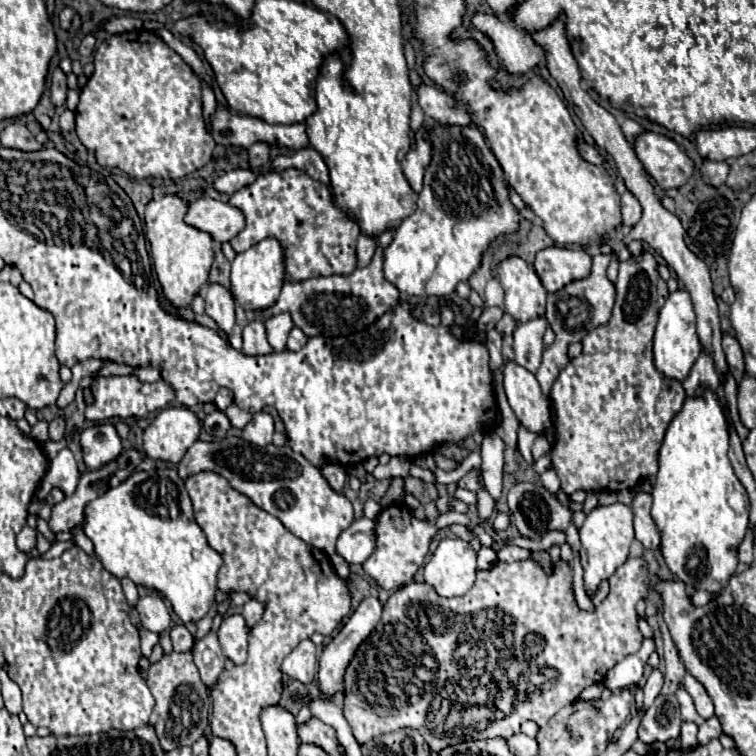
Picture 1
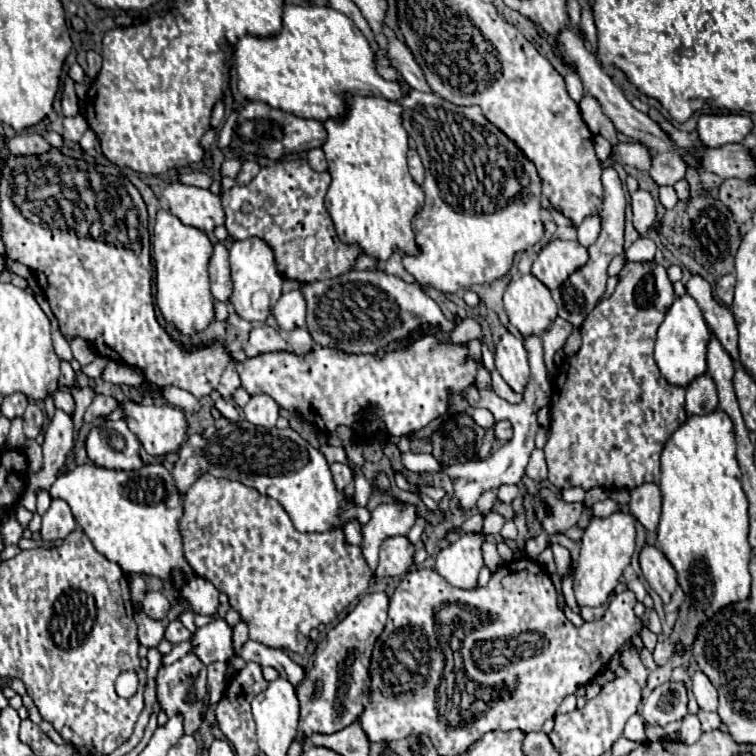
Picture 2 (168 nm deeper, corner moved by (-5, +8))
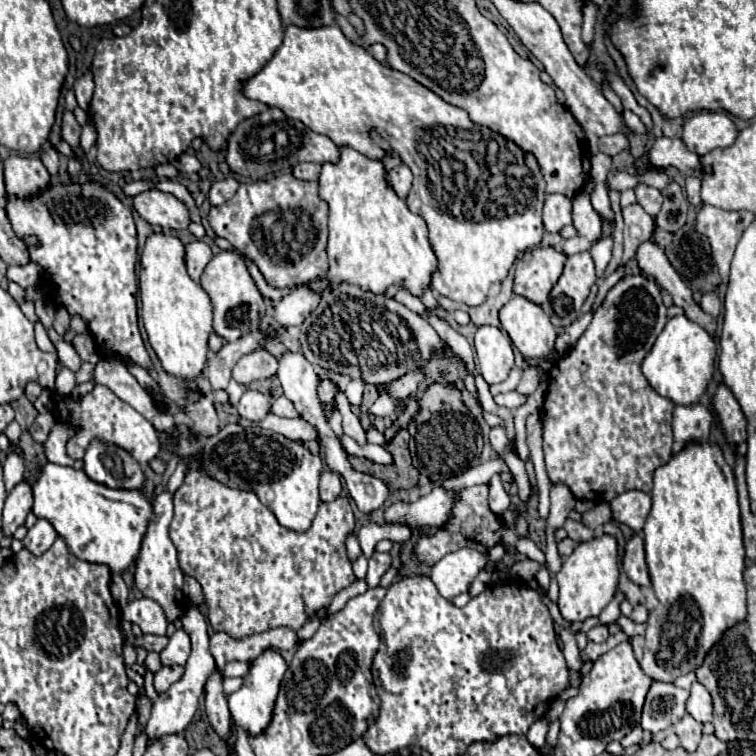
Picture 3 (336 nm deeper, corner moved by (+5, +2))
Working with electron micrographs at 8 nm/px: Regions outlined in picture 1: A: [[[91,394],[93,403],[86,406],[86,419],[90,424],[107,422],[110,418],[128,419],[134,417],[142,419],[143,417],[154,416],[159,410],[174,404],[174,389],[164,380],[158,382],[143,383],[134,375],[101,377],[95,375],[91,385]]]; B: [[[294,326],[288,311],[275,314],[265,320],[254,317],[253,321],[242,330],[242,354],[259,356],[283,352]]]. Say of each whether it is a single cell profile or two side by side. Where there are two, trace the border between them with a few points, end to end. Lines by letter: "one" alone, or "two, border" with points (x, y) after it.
A: one
B: two, border (264, 320), (263, 325), (267, 342), (275, 351)

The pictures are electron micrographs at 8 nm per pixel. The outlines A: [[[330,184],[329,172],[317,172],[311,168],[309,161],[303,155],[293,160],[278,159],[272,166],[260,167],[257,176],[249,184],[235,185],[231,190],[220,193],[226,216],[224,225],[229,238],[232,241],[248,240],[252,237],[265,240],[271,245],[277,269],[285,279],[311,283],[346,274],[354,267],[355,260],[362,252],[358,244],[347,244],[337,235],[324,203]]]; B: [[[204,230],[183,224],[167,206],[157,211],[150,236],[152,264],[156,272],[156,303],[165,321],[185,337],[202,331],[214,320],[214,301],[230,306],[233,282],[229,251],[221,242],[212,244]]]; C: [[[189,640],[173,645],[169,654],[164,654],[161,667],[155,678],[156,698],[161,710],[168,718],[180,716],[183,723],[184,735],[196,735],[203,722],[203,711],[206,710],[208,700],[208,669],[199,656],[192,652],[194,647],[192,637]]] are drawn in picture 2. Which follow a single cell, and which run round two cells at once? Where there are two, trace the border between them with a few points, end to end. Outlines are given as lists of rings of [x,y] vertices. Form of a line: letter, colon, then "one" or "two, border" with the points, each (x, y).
A: one
B: two, border (214, 244), (207, 268), (210, 292), (214, 300)
C: two, border (191, 651), (179, 659), (161, 666)

